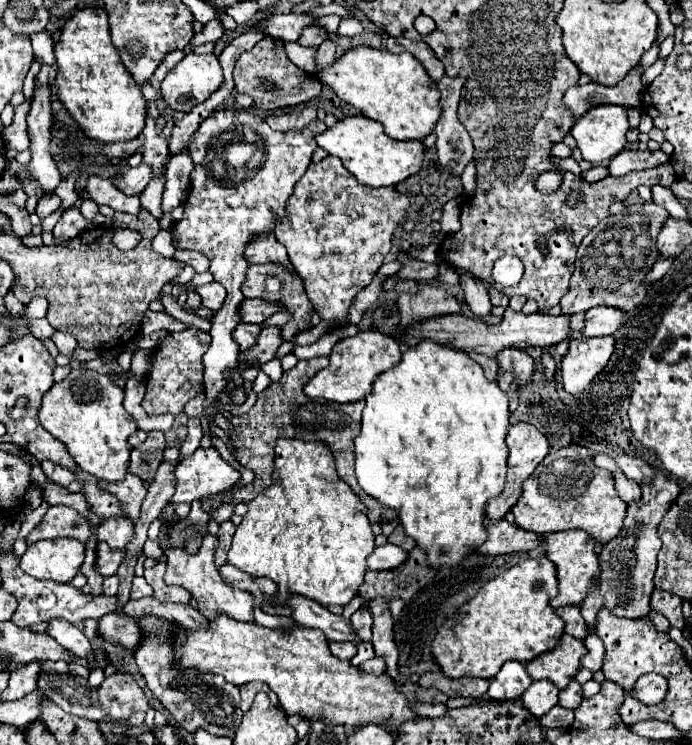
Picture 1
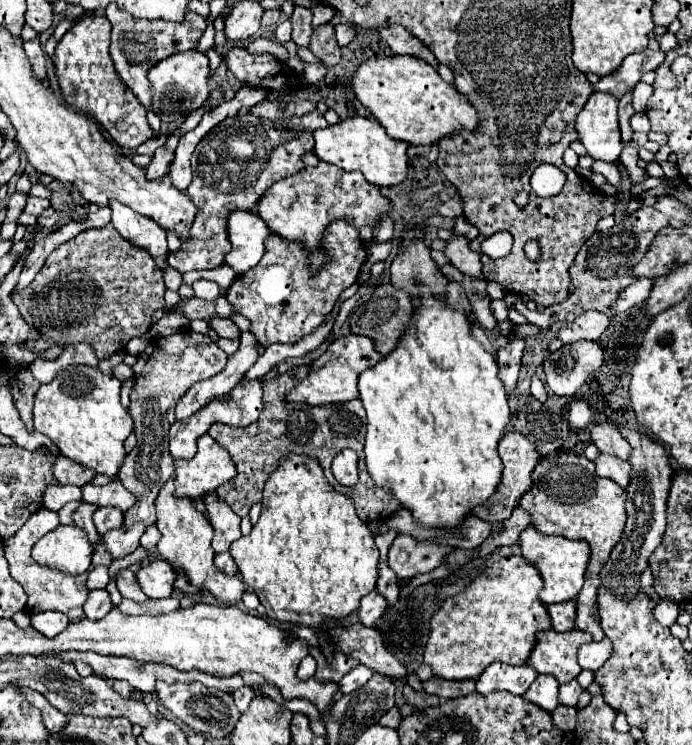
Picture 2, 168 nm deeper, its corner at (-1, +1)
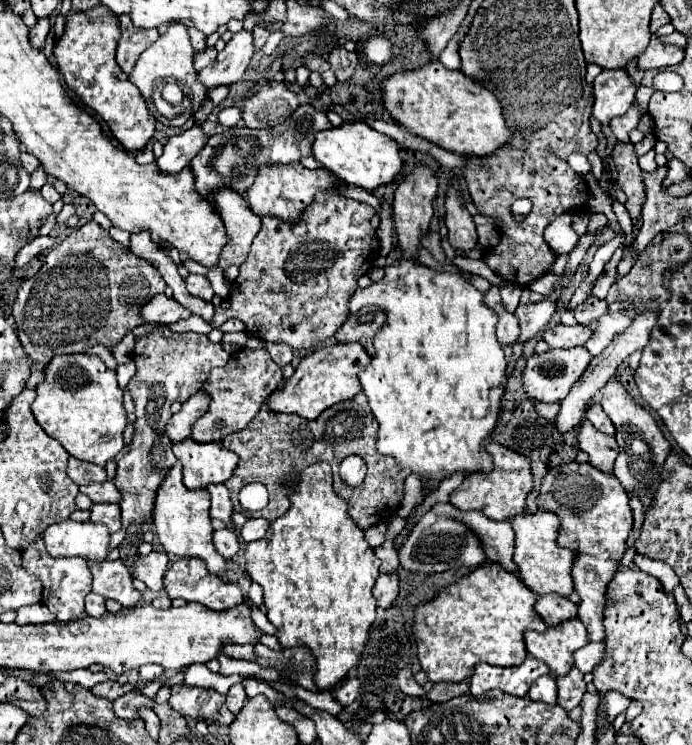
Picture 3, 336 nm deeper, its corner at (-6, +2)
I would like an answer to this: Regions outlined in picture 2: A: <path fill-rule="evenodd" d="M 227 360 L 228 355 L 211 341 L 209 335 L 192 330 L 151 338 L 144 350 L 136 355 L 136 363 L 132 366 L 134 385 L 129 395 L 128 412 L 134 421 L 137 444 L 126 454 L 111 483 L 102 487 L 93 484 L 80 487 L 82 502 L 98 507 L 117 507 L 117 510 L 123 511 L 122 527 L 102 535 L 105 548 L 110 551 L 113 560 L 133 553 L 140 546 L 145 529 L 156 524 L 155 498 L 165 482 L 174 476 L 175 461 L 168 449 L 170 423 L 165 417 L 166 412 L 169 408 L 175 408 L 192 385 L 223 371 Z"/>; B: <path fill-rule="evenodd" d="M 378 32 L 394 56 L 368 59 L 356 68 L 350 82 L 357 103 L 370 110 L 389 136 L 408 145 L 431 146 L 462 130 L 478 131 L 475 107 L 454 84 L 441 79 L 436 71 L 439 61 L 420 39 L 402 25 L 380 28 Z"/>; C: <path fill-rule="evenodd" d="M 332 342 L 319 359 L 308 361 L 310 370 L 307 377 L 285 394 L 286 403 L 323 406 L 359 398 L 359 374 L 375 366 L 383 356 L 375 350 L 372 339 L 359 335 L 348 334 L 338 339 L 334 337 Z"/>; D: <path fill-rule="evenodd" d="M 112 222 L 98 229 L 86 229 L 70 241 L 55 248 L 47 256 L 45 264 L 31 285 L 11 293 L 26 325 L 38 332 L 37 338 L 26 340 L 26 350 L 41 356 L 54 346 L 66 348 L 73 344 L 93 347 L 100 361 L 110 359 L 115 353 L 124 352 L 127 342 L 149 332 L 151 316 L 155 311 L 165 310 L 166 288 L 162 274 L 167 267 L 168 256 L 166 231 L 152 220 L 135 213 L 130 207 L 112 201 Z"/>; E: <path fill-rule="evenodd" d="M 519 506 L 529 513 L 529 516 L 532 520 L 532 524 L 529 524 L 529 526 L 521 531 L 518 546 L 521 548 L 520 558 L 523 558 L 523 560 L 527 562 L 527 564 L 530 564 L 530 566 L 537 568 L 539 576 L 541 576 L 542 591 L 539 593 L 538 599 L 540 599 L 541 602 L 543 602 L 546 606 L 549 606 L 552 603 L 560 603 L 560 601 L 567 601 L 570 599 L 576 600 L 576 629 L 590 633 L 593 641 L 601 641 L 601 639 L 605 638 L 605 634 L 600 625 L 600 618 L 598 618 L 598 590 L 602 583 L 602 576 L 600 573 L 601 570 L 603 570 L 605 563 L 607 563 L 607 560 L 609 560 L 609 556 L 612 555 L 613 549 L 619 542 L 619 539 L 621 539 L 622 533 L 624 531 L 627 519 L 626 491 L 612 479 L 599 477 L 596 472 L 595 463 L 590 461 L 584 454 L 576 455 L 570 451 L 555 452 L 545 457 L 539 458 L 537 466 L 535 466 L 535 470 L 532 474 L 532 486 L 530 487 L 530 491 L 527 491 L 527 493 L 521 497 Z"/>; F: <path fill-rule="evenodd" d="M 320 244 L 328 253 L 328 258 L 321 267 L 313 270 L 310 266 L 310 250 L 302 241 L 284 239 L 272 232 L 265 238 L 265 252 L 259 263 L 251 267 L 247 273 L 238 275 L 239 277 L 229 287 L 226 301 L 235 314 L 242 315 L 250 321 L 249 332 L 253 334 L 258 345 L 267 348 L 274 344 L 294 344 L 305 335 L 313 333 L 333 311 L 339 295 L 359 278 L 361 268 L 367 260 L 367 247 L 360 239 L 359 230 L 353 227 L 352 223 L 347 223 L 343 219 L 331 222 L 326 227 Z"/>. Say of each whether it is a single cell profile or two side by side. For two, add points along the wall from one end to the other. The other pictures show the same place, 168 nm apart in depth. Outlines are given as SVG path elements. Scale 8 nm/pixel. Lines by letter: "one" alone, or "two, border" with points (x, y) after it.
A: two, border (115, 478), (133, 495), (134, 501), (132, 505), (123, 512)
B: two, border (394, 55), (407, 54), (417, 56), (435, 68)
C: one
D: two, border (112, 222), (111, 225), (116, 232), (125, 241), (143, 250), (162, 273)
E: two, border (531, 524), (541, 532), (581, 539), (588, 545), (589, 559), (583, 584), (576, 599)
F: one

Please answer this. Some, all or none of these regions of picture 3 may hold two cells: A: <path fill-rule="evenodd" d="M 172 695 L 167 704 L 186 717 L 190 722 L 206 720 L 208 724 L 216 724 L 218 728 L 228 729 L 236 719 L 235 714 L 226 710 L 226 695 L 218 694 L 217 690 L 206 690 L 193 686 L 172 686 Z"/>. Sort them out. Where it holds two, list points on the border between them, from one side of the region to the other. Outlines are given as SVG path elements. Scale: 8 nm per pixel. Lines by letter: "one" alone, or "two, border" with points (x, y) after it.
A: one

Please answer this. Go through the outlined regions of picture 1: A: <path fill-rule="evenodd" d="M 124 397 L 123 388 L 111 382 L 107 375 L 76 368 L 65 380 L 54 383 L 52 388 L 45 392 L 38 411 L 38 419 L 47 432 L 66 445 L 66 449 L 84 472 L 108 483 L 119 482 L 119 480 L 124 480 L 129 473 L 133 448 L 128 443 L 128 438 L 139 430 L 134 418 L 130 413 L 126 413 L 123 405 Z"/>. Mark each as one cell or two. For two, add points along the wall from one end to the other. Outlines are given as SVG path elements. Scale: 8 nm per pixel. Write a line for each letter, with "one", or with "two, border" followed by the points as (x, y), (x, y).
A: one

